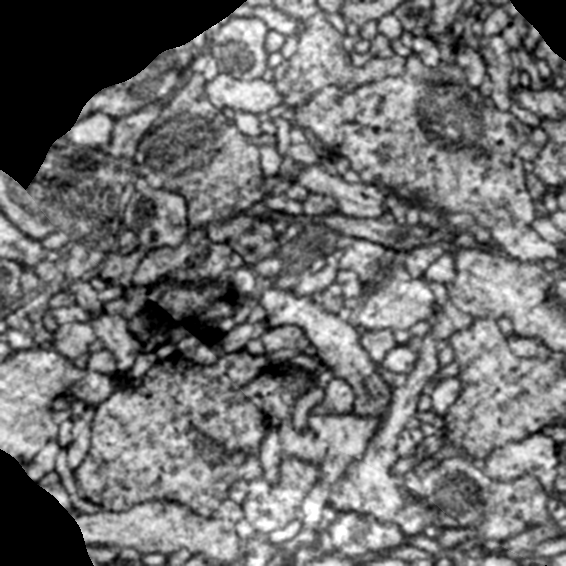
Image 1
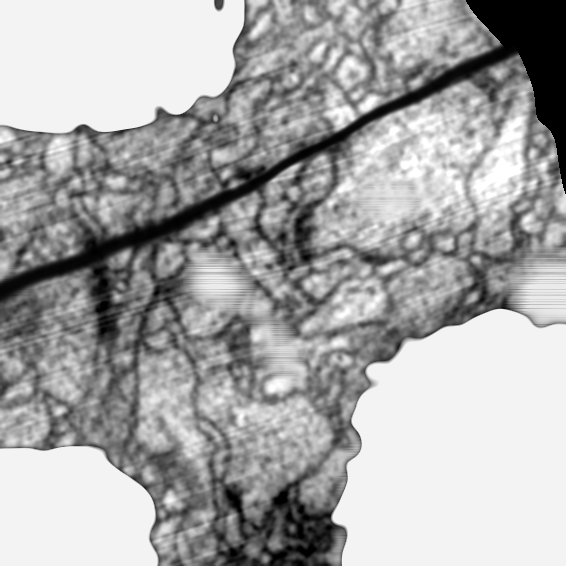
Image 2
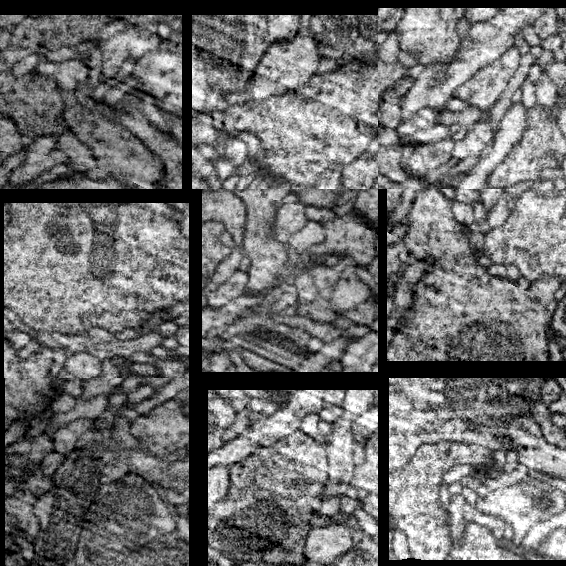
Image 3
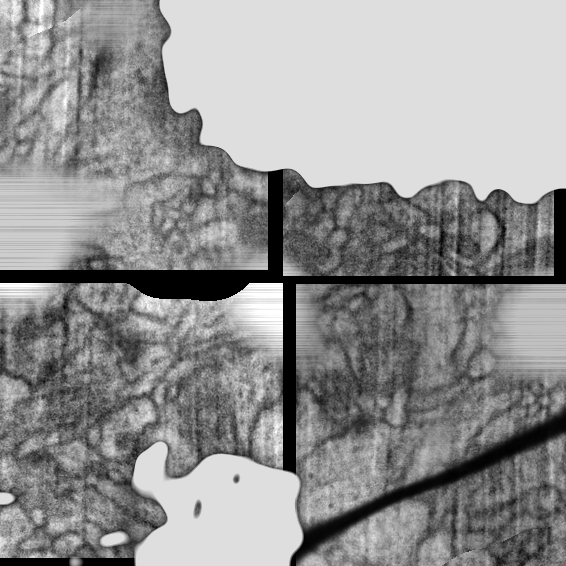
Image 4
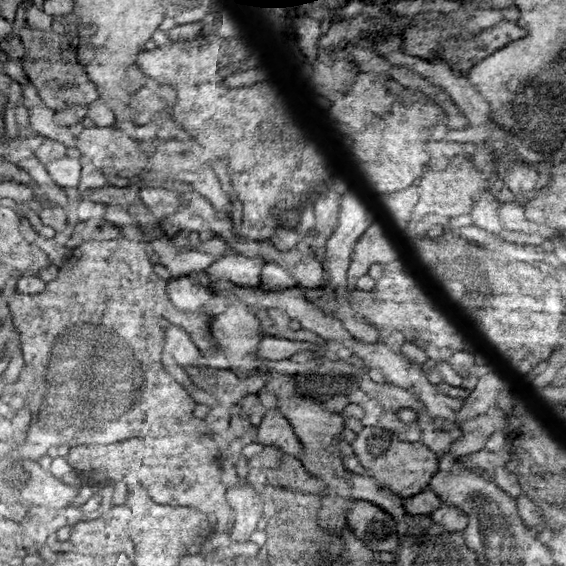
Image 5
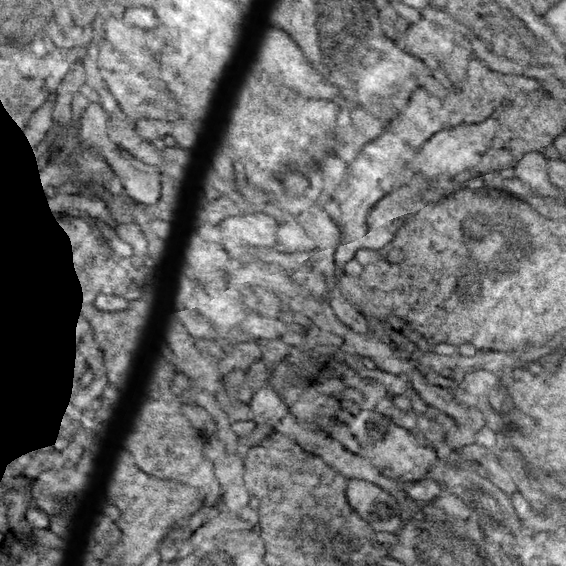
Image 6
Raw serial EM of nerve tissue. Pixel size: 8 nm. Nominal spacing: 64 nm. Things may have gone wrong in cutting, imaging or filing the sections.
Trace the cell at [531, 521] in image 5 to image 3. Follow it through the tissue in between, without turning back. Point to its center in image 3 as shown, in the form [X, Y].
[51, 464]

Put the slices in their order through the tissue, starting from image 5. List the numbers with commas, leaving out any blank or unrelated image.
5, 6, 3, 4, 1, 2

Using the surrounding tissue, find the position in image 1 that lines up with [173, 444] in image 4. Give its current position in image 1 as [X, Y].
[393, 499]

